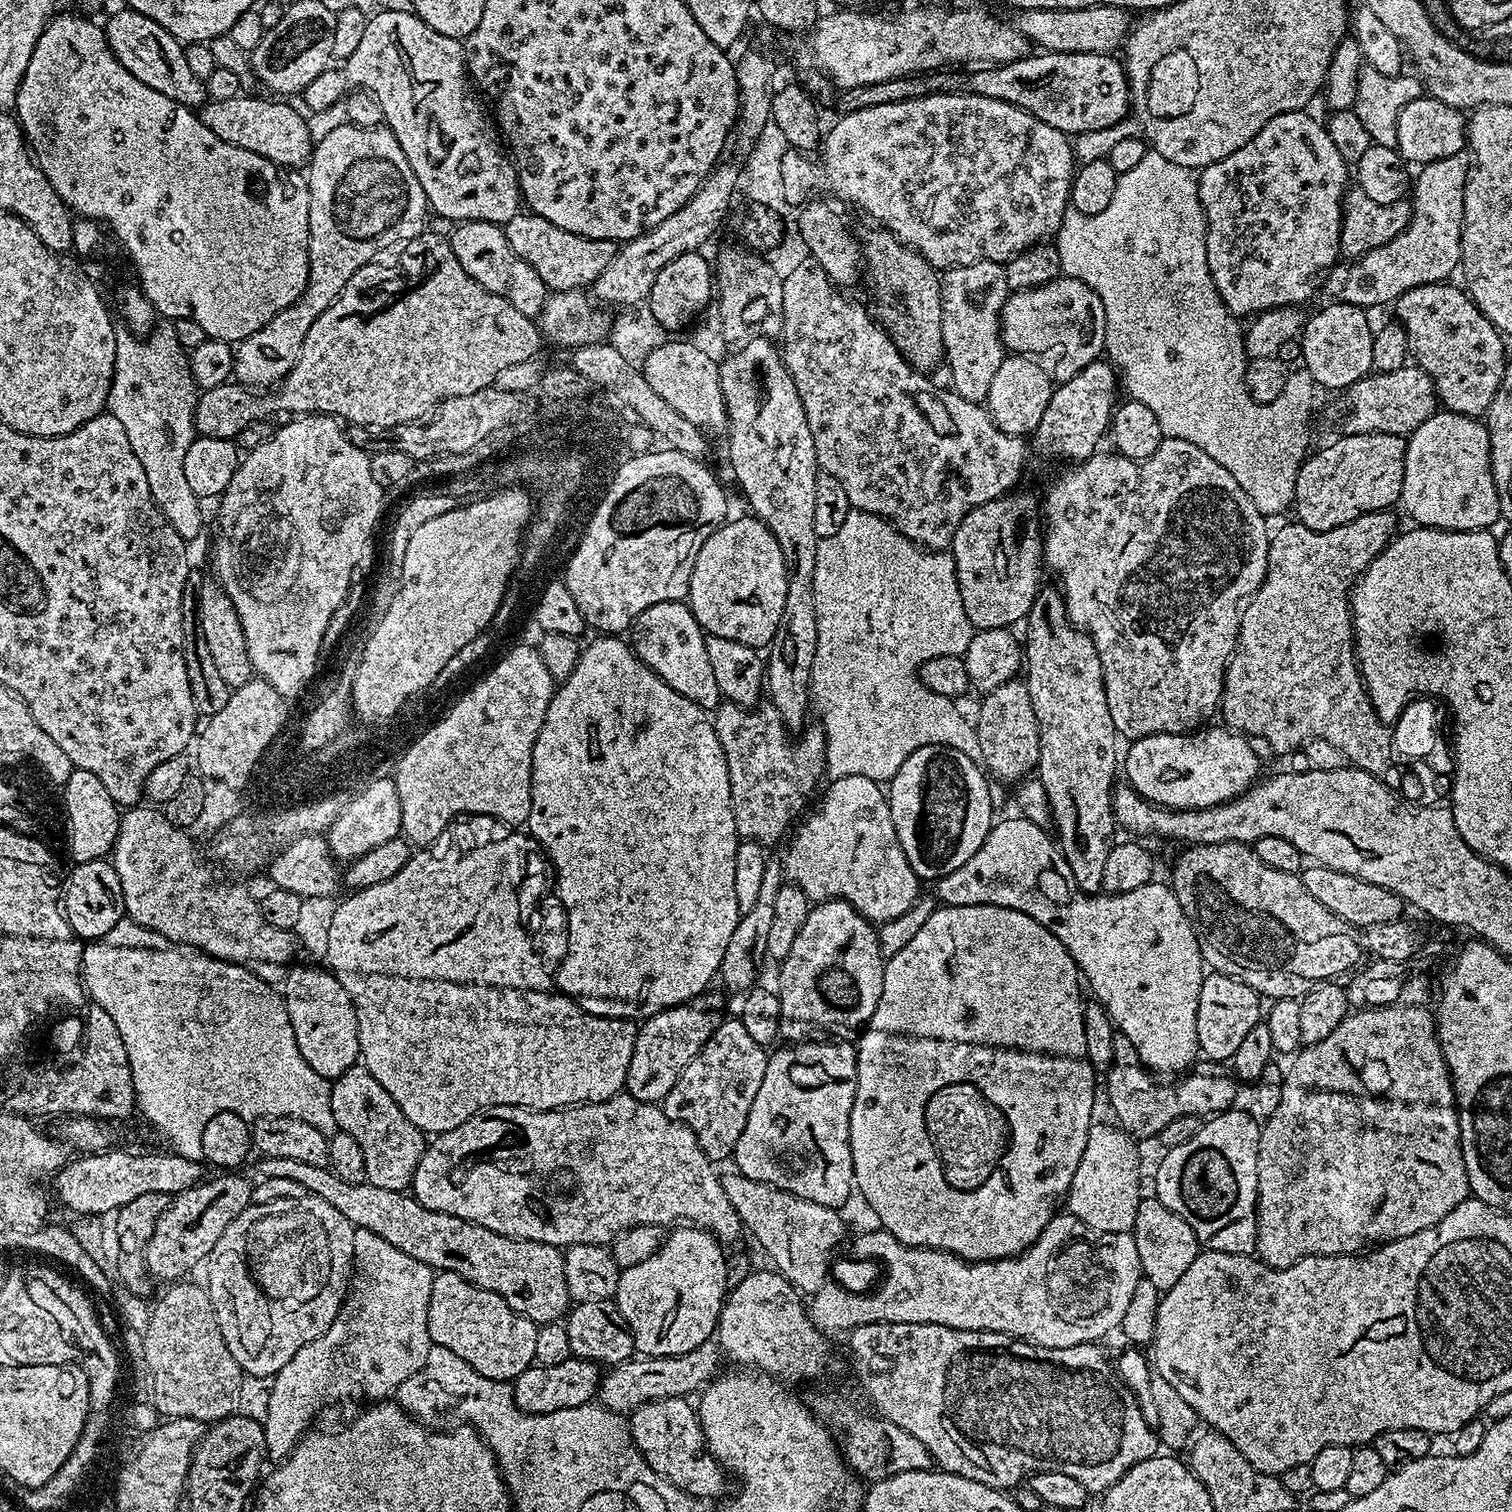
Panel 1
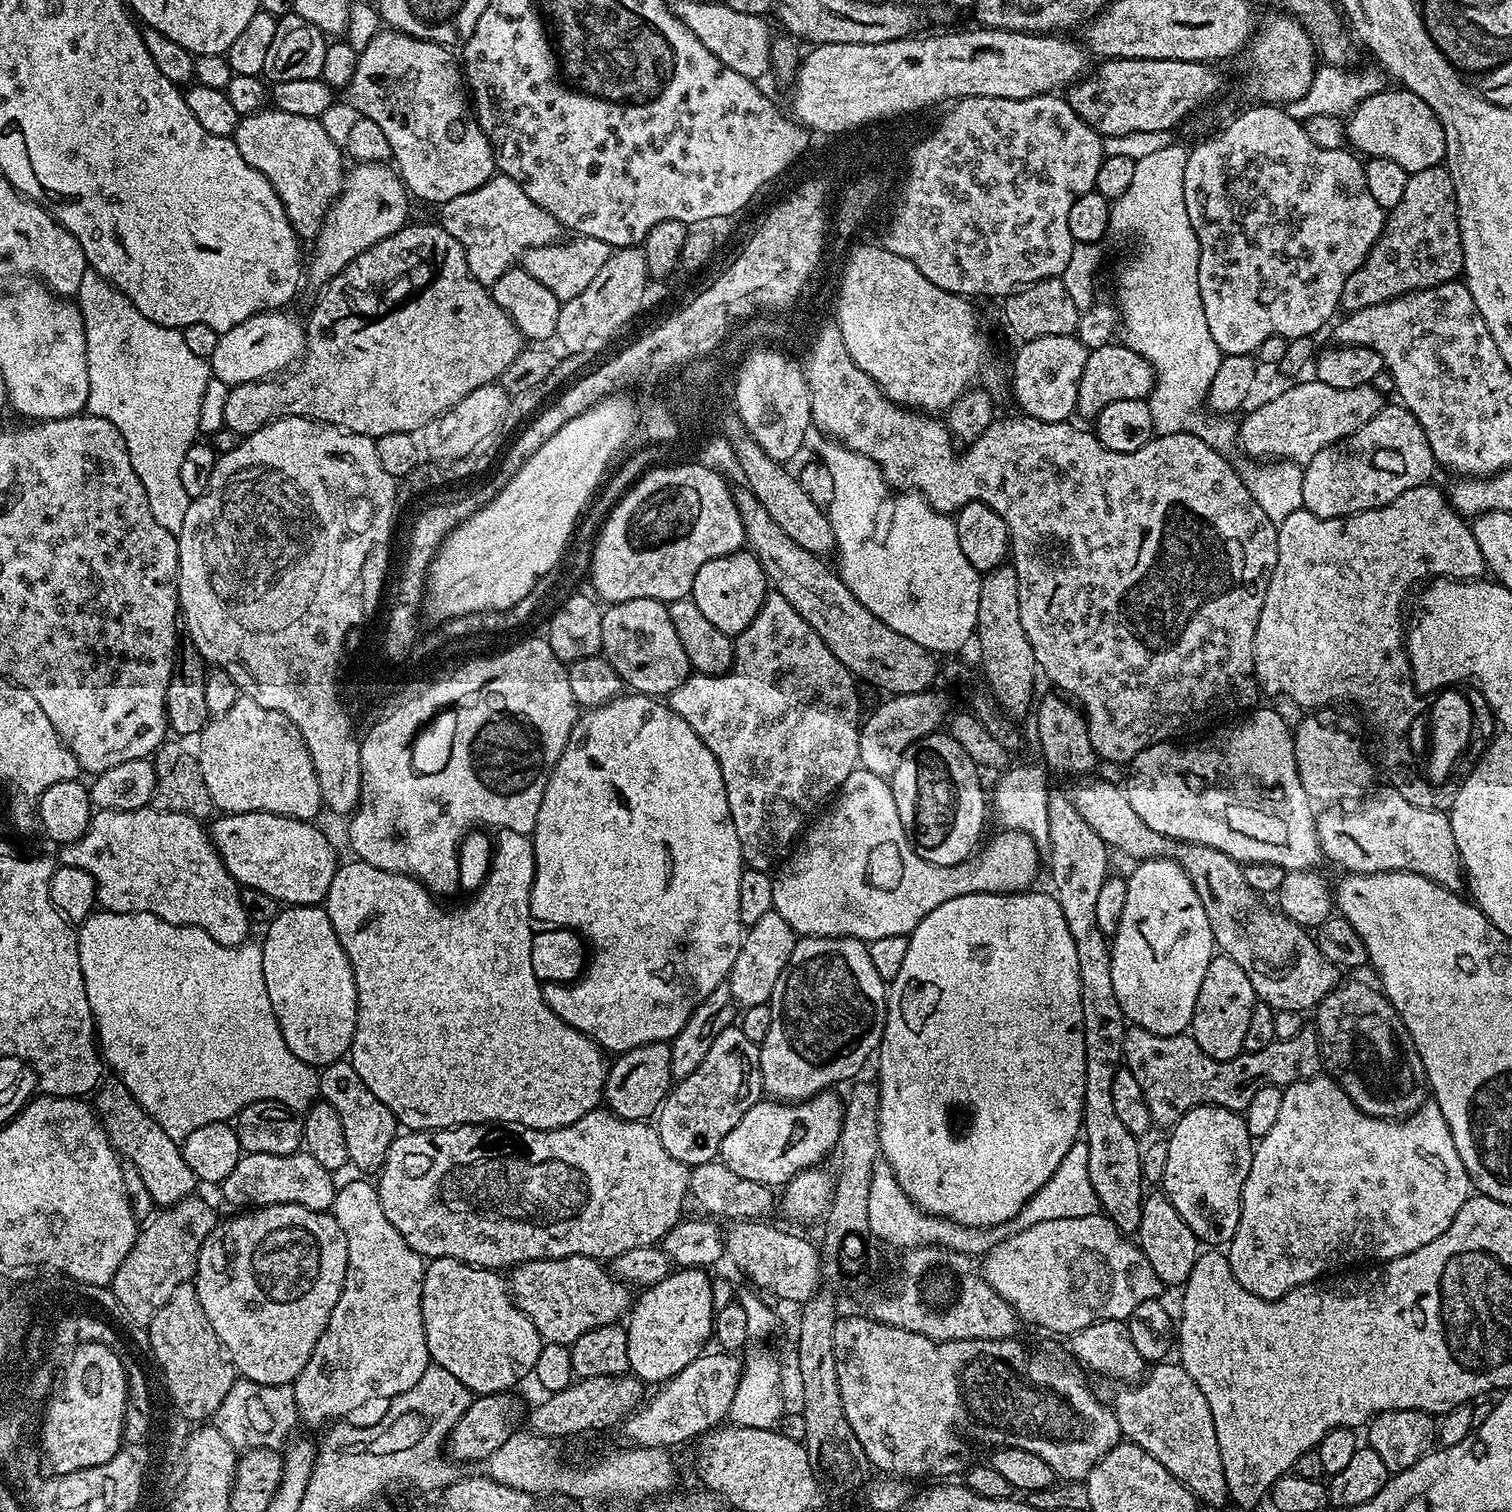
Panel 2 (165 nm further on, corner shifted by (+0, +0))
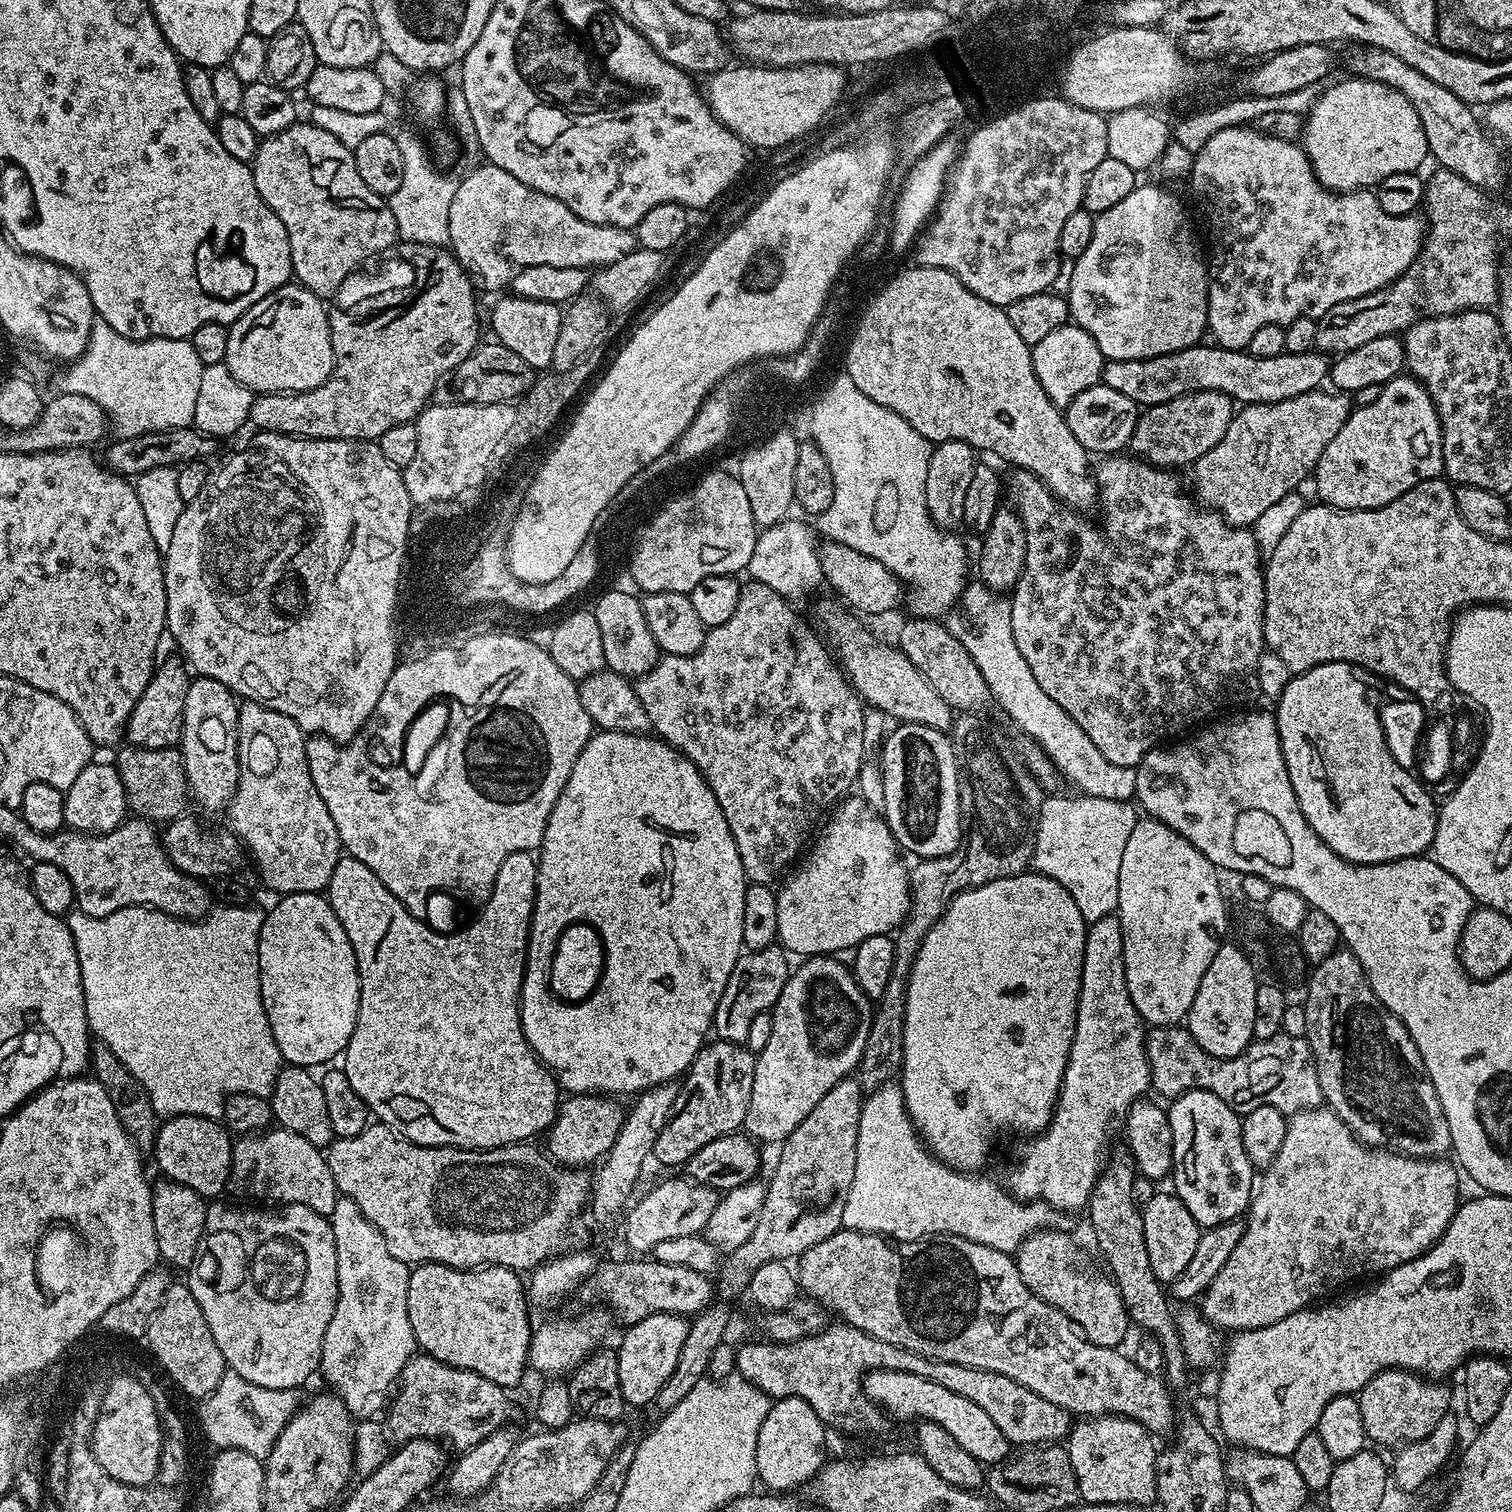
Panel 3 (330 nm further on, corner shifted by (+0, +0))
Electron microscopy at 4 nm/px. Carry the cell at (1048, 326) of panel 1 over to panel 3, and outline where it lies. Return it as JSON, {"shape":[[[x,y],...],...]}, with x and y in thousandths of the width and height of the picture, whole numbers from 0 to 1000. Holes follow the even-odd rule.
{"shape":[[[755,121],[747,128],[745,128],[745,131],[739,134],[739,136],[734,136],[734,139],[725,143],[724,157],[721,157],[721,163],[718,163],[718,167],[710,174],[705,198],[708,211],[714,217],[718,218],[718,221],[721,221],[724,226],[726,226],[726,231],[729,231],[731,239],[757,238],[794,227],[796,222],[794,222],[797,222],[799,216],[799,187],[799,178],[794,167],[794,169],[791,167],[791,161],[788,159],[788,151],[786,149],[786,143],[783,141],[780,131],[770,124],[764,124],[762,122]]]}

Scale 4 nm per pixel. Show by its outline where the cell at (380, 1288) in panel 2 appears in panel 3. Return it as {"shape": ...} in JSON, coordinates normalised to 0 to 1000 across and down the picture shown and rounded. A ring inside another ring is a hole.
{"shape":[[[225,791],[220,794],[218,810],[221,813],[224,832],[224,861],[221,872],[218,872],[218,877],[216,877],[216,885],[213,885],[210,907],[222,917],[222,923],[227,926],[231,935],[238,931],[239,935],[243,937],[251,931],[255,931],[267,905],[276,892],[269,864],[271,839],[263,832],[261,832],[261,829],[258,829],[252,815],[241,805],[241,802],[237,800],[233,793]]]}

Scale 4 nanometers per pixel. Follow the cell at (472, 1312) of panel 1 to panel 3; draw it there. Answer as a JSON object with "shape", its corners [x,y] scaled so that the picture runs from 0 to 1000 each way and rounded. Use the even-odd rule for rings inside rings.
{"shape":[[[276,836],[270,842],[269,864],[278,895],[317,909],[334,919],[346,911],[353,876],[349,874],[348,849],[342,842],[327,837],[308,840]]]}

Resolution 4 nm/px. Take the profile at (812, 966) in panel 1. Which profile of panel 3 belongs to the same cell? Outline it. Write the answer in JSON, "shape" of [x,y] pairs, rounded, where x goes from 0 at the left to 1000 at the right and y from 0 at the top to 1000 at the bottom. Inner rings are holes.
{"shape":[[[548,631],[547,632],[535,632],[531,636],[529,636],[529,638],[526,638],[525,642],[522,645],[521,649],[520,649],[520,652],[517,652],[517,657],[515,657],[515,660],[513,661],[513,664],[509,667],[511,670],[511,675],[512,676],[512,679],[509,681],[509,689],[507,689],[507,692],[503,696],[500,698],[500,707],[499,708],[499,721],[496,724],[496,731],[493,734],[493,739],[492,740],[491,746],[493,749],[498,755],[503,755],[503,754],[506,754],[507,756],[513,757],[514,755],[517,755],[520,752],[524,749],[524,747],[528,745],[528,742],[530,742],[530,739],[533,739],[533,737],[536,737],[536,734],[538,734],[538,731],[541,731],[541,729],[544,729],[544,726],[546,726],[546,724],[551,720],[555,714],[558,714],[559,713],[563,712],[564,710],[568,707],[569,700],[570,700],[570,697],[573,694],[573,687],[575,684],[575,679],[577,678],[577,673],[578,671],[578,664],[577,662],[575,661],[573,657],[570,657],[570,655],[567,652],[567,649],[565,647],[565,644],[563,644],[563,640],[560,637],[558,638],[556,636],[556,634],[554,634],[552,632]]]}

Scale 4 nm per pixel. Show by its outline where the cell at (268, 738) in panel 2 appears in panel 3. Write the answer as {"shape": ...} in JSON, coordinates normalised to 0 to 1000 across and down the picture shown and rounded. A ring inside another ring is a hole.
{"shape":[[[159,466],[156,497],[159,499],[159,514],[149,539],[153,542],[153,550],[158,554],[163,563],[164,561],[167,563],[175,586],[181,587],[183,591],[214,591],[226,565],[221,541],[218,541],[218,536],[216,536],[216,530],[213,530],[213,525],[208,520],[208,515],[205,515],[202,489],[202,485],[189,472],[184,472],[184,470],[179,470],[173,466]]]}

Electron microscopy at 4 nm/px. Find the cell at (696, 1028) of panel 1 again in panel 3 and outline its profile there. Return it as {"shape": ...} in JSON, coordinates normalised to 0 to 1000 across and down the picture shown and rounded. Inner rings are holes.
{"shape":[[[378,724],[370,731],[368,741],[361,749],[362,753],[362,764],[366,768],[370,769],[373,771],[389,771],[391,767],[396,768],[401,765],[403,758],[406,758],[406,753],[409,753],[410,745],[413,743],[414,737],[413,731],[410,731],[409,727],[405,726],[402,724]]]}

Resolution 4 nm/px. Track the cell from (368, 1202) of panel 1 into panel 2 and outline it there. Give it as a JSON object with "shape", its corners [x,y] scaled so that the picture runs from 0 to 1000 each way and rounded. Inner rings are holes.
{"shape":[[[375,831],[368,833],[351,833],[347,836],[341,837],[338,839],[337,856],[343,866],[353,874],[358,887],[364,889],[375,889],[378,890],[388,880],[393,880],[396,877],[407,876],[417,866],[419,857],[416,850],[408,847],[397,834],[390,831]]]}

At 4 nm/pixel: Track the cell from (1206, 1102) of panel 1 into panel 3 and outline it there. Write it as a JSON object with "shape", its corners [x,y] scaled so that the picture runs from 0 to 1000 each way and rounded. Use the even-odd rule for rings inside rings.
{"shape":[[[769,677],[759,681],[757,686],[757,694],[759,700],[759,707],[762,711],[761,719],[765,720],[772,726],[777,726],[787,721],[798,721],[802,722],[811,731],[813,731],[817,735],[823,736],[829,734],[832,731],[843,731],[846,735],[854,737],[860,735],[864,733],[870,733],[876,727],[874,721],[872,718],[872,708],[868,699],[868,692],[865,691],[862,685],[850,685],[849,684],[843,687],[831,688],[825,691],[819,698],[814,701],[809,701],[805,698],[801,698],[786,683],[785,679]]]}

